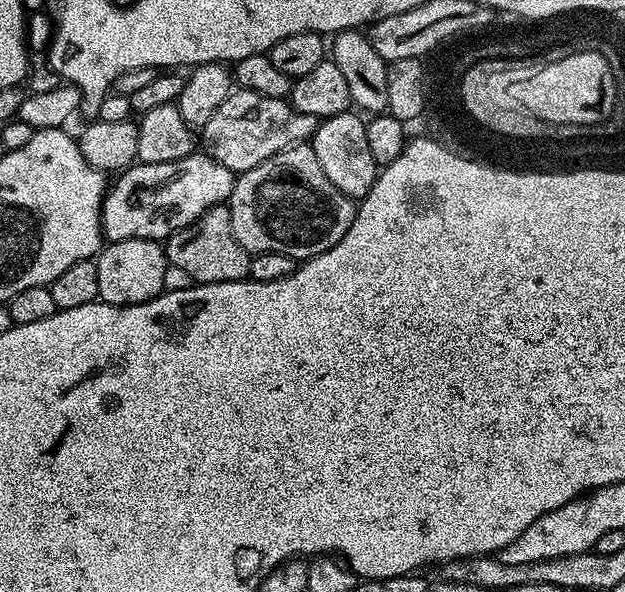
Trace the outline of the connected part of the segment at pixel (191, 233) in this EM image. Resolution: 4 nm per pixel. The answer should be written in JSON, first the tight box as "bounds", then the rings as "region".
{"bounds":[165,205,251,283],"region":[[[220,205],[209,209],[200,219],[193,221],[187,227],[182,227],[180,231],[174,231],[167,240],[165,240],[165,250],[167,253],[168,264],[175,267],[183,275],[188,275],[188,280],[195,283],[220,283],[221,281],[237,281],[246,279],[251,273],[251,252],[245,250],[233,237],[233,221],[231,220],[230,206]]]}

